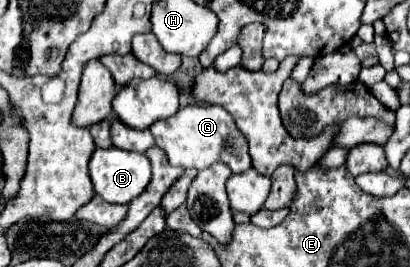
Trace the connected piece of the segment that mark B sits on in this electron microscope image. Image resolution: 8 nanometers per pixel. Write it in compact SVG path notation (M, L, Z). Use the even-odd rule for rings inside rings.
M98 148L90 160L90 176L92 176L96 194L100 194L106 202L130 204L136 196L140 196L146 190L146 186L152 178L152 168L150 168L150 160L146 154L126 152L120 148L112 148L112 150Z

